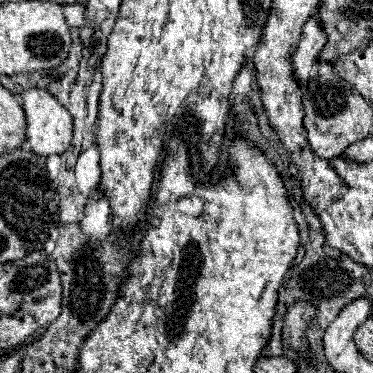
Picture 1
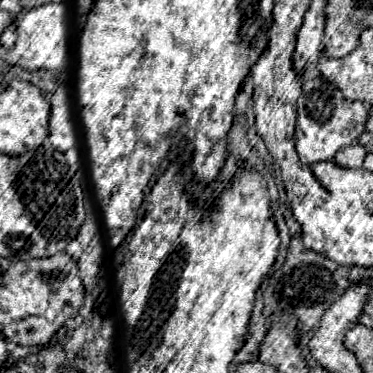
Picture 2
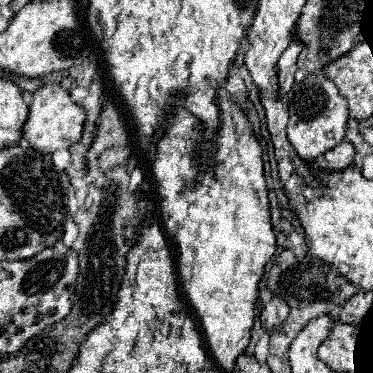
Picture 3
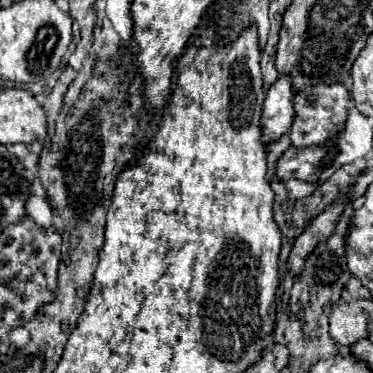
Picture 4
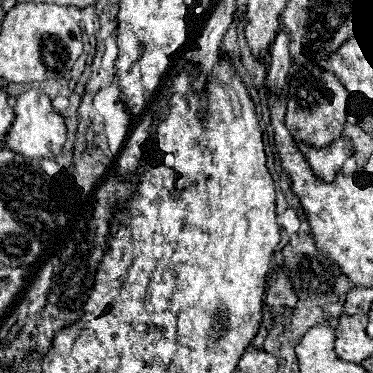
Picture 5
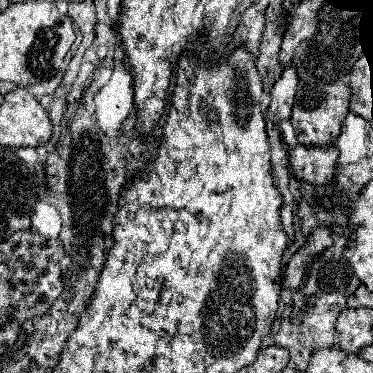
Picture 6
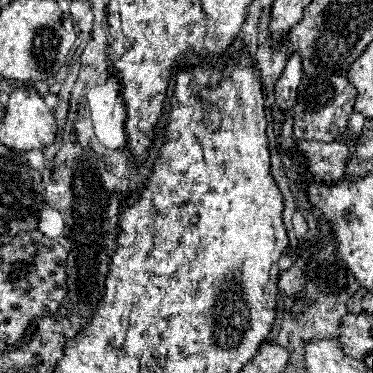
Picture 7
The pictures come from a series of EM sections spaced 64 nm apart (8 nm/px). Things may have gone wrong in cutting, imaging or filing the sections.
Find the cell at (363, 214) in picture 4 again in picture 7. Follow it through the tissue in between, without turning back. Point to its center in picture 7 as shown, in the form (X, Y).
(368, 218)

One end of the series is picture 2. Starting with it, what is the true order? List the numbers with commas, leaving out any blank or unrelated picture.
2, 1, 3, 5, 7, 6, 4

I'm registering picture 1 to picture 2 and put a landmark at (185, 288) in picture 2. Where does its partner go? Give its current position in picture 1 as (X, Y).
(206, 286)

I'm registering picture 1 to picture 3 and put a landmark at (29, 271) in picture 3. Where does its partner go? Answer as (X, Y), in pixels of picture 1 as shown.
(11, 271)

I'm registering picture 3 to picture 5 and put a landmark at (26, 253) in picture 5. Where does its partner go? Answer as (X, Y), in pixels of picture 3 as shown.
(24, 241)

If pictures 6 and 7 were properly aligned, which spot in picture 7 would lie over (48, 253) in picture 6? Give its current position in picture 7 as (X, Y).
(49, 250)

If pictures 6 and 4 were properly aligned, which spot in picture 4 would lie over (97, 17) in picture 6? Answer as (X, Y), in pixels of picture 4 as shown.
(100, 15)

